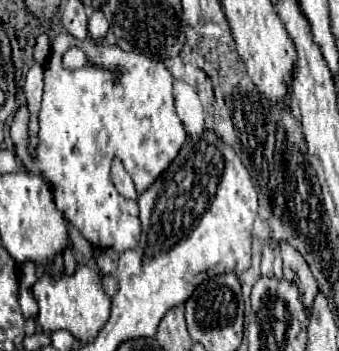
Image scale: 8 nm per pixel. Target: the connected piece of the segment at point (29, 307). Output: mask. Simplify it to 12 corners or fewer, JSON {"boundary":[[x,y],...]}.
{"boundary":[[20,288],[24,318],[38,314],[38,304],[28,288]]}

